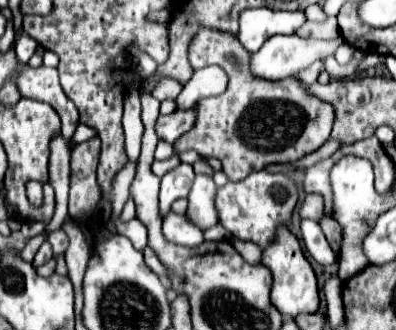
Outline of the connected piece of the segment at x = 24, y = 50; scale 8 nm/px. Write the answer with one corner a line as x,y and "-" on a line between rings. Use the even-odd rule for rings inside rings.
22,35
22,37
16,41
18,61
20,61
20,63
28,63
28,59
36,53
36,47
38,47
38,43
36,43
30,35

